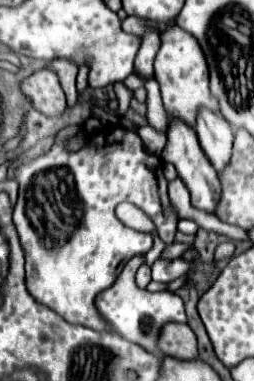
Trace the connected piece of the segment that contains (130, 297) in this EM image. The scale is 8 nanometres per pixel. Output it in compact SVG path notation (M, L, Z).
M143 256L131 258L131 262L123 268L123 272L115 280L115 284L111 288L103 290L95 298L95 306L115 334L119 334L121 338L125 338L133 344L139 344L147 352L157 352L157 340L161 336L163 326L169 322L185 324L187 323L187 316L183 300L179 296L175 296L173 292L167 292L167 290L147 292L147 290L141 290L135 286L135 272L141 264L143 264Z

